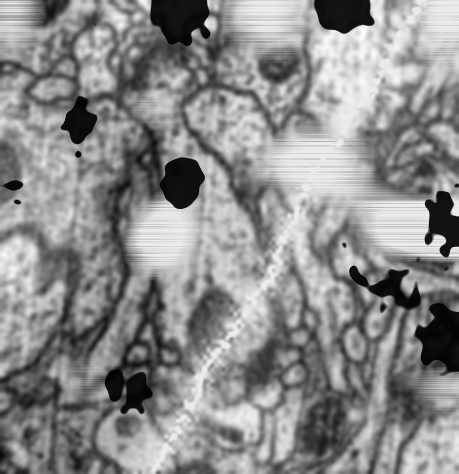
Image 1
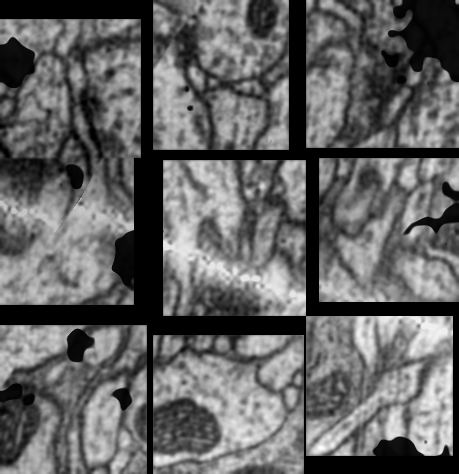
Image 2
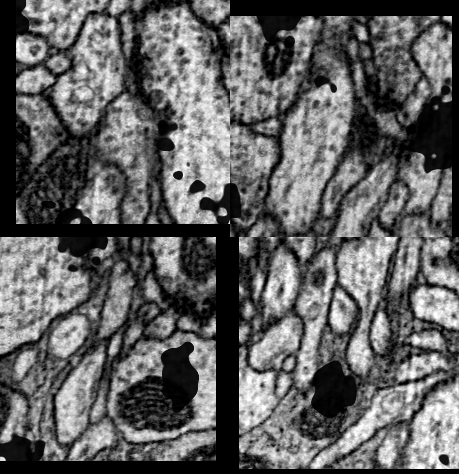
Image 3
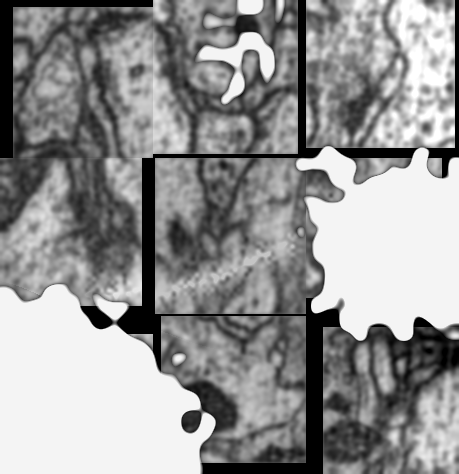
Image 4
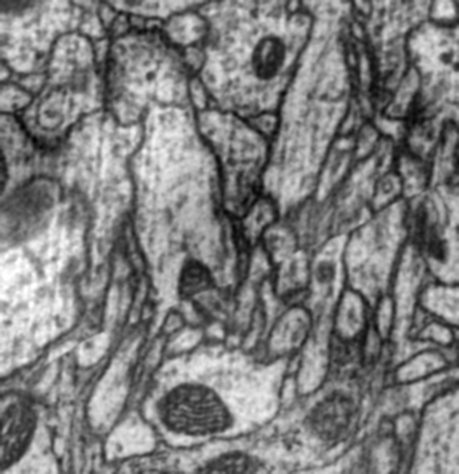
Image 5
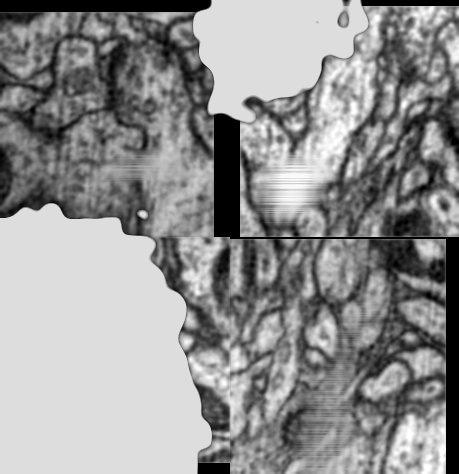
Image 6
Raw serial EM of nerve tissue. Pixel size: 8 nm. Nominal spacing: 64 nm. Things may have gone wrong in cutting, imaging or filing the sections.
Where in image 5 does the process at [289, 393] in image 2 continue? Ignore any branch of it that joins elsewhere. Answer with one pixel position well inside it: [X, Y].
[289, 388]

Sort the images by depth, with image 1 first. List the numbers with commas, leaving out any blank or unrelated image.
1, 6, 5, 3, 2, 4

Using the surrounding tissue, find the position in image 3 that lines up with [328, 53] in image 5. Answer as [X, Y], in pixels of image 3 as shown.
[336, 59]

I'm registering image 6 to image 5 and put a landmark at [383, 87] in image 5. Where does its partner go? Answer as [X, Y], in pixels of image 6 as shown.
[409, 83]

